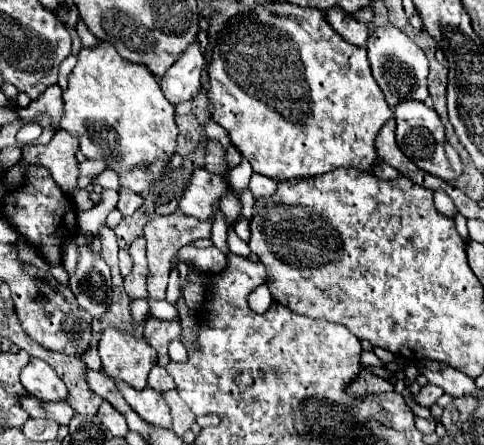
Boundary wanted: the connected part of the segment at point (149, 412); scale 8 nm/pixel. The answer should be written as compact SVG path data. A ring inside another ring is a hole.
M115 382L121 390L127 404L145 420L161 428L171 428L171 414L169 406L163 400L163 394L147 386L145 390L133 390L131 386L125 386L125 382Z

